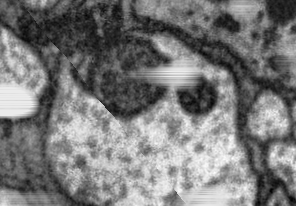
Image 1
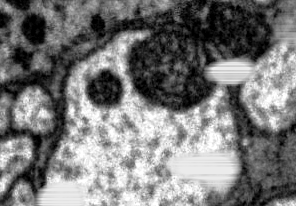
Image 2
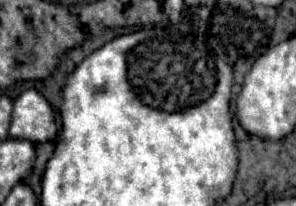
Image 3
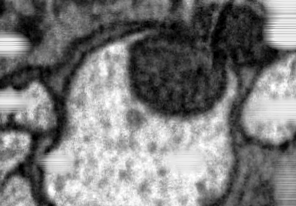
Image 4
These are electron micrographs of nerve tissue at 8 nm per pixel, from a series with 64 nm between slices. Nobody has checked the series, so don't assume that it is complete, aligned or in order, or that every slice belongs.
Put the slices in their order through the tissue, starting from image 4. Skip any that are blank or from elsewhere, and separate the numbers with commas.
4, 3, 2, 1

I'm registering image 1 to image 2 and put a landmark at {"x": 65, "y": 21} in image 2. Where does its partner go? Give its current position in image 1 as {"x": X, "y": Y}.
{"x": 238, "y": 30}

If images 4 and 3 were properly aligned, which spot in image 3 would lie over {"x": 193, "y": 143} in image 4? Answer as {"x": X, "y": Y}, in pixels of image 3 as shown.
{"x": 192, "y": 143}

